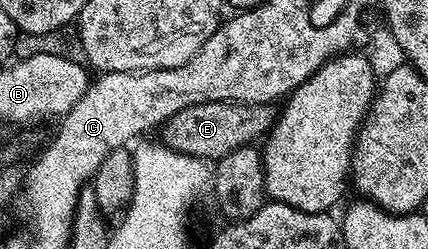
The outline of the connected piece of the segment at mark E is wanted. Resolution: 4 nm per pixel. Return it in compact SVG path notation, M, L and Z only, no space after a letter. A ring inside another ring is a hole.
M241 101L195 103L171 115L171 119L160 130L160 140L183 155L200 157L206 163L215 163L223 155L256 142L256 137L264 138L277 120L277 114L278 110L272 104L245 105Z

